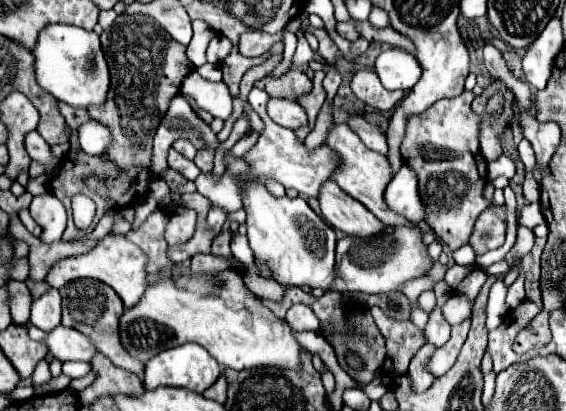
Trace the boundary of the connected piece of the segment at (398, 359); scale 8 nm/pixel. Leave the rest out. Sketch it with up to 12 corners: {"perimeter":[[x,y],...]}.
{"perimeter":[[371,308],[387,342],[385,372],[399,376],[425,344],[409,320]]}

